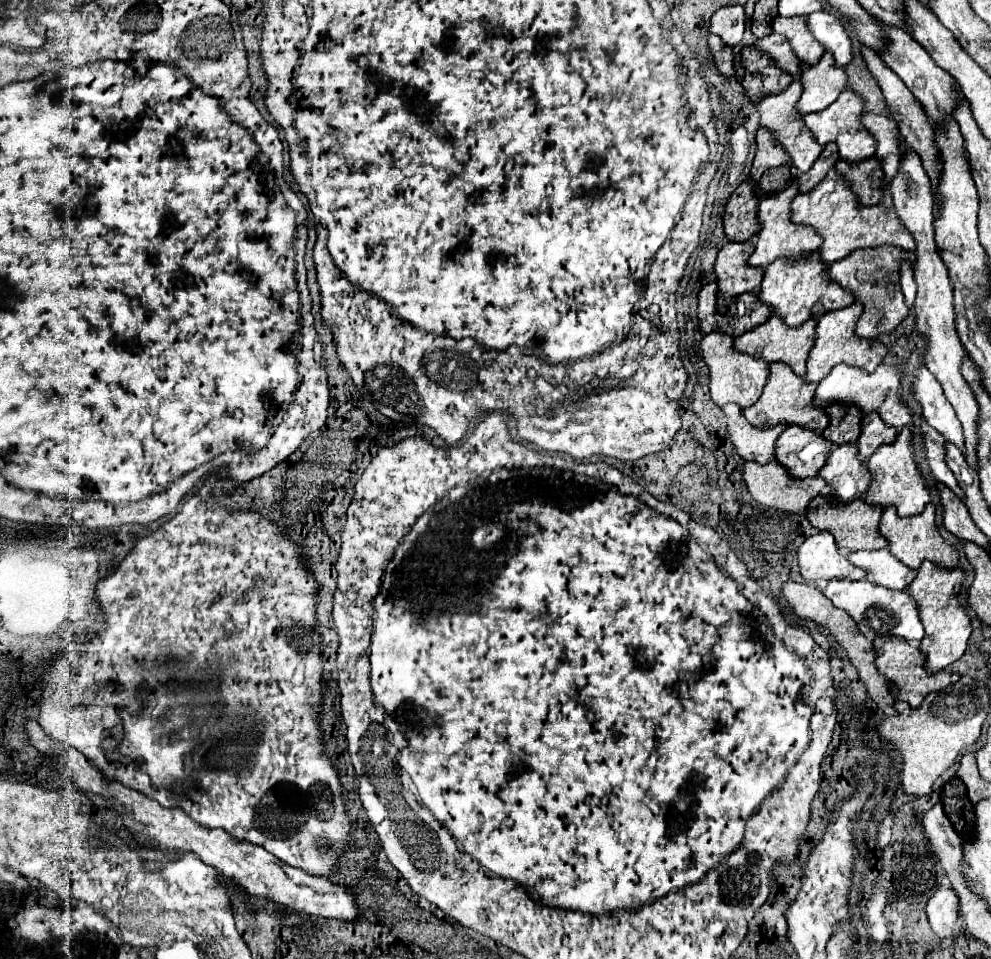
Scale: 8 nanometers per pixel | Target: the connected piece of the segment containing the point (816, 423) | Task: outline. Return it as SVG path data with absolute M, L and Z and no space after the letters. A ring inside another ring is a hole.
M774 362L770 364L770 376L768 382L764 386L762 396L758 398L758 402L746 410L742 410L742 416L756 428L772 428L780 422L786 424L798 424L804 430L824 430L828 426L828 418L822 412L818 412L818 408L810 408L812 398L814 398L814 384L802 384L802 378L798 378L790 366L782 364L782 362Z

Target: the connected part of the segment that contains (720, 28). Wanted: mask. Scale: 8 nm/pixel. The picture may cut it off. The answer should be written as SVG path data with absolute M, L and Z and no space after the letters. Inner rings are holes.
M726 6L712 16L708 32L718 34L726 46L736 46L742 40L744 22L746 18L742 6Z

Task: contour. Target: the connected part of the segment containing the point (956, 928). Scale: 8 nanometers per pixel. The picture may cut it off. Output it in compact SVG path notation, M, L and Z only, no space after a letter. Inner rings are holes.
M948 886L948 890L940 888L940 892L932 894L926 902L928 922L942 940L954 938L960 932L960 916L958 916L958 896Z

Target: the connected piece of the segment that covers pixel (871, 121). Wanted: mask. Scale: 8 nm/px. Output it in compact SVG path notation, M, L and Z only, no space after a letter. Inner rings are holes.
M864 112L860 116L860 124L876 140L874 158L880 160L886 180L892 180L898 172L898 136L900 136L894 120L882 114Z

